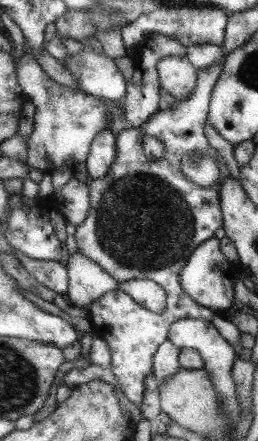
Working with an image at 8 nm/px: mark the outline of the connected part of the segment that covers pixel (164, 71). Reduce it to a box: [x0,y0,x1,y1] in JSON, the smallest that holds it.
[160,57,198,102]

